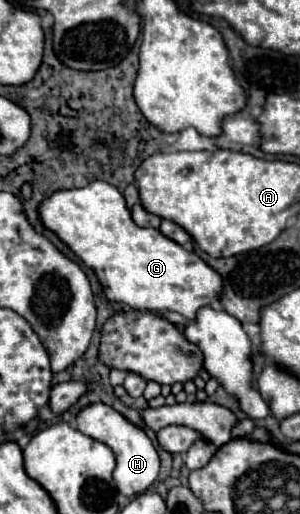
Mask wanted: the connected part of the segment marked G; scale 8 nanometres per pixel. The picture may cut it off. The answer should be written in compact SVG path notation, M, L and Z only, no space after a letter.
M97 180L85 188L59 190L41 204L41 220L85 262L85 266L95 270L109 300L125 302L135 310L171 310L183 314L187 320L195 320L199 308L211 306L223 296L223 278L217 270L213 270L193 250L163 236L157 228L139 228L131 218L123 194L107 182Z

